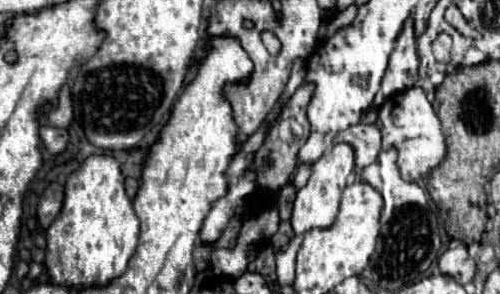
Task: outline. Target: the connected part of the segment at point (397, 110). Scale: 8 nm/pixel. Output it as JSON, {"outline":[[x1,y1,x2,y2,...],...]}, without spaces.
{"outline":[[411,87,389,97,379,107,377,127,383,135,383,149,391,149,395,145,395,149,399,151,397,167,405,181,419,181,421,177,427,177,431,169,435,169,445,157,445,137,441,131,441,121,421,87]]}

